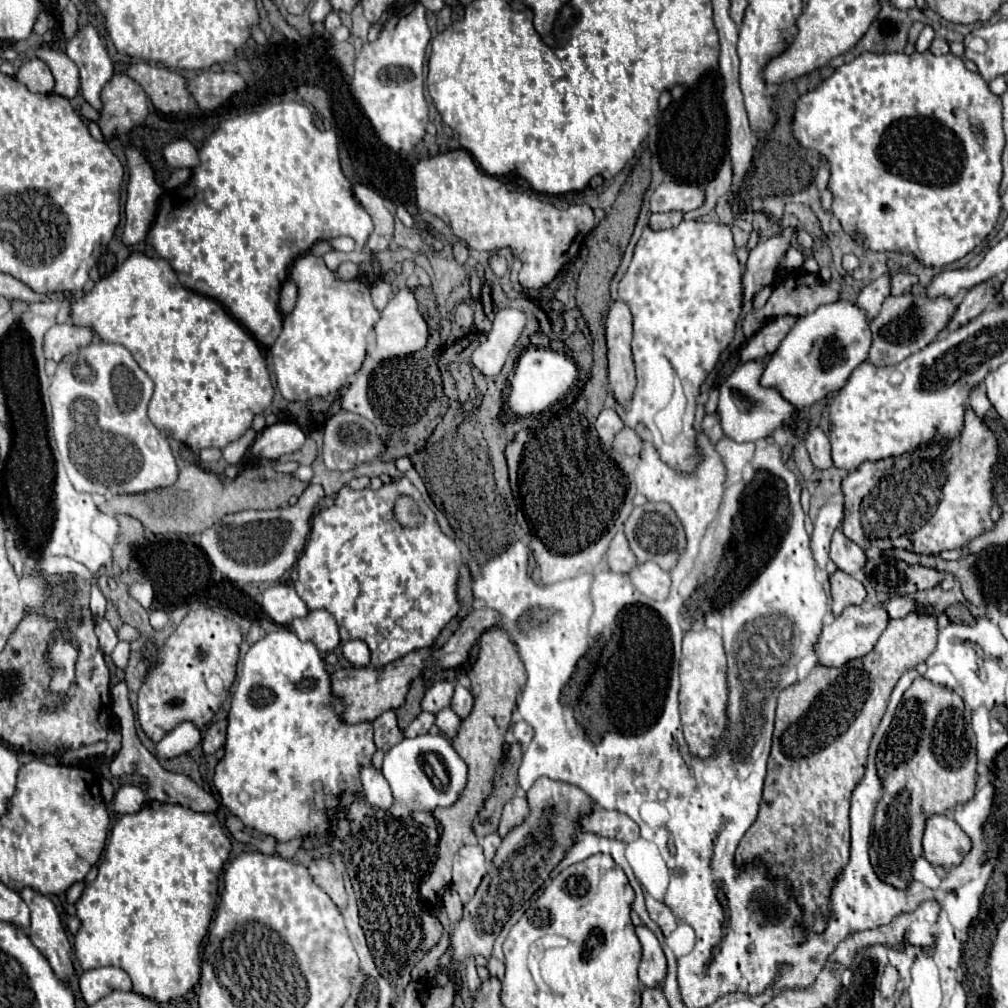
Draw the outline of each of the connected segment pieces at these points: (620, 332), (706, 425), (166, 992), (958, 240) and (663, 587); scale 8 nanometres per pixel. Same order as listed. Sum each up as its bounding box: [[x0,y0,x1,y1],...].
[[607,301,635,407],[701,413,723,445],[75,801,231,1003],[791,51,1005,267],[627,561,671,599]]

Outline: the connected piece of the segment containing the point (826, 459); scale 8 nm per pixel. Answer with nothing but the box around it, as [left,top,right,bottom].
[805,427,833,469]

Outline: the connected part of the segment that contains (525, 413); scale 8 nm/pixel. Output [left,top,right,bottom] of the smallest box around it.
[501,345,579,419]

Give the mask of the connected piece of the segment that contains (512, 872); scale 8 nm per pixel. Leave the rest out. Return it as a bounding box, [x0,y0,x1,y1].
[451,777,591,961]

